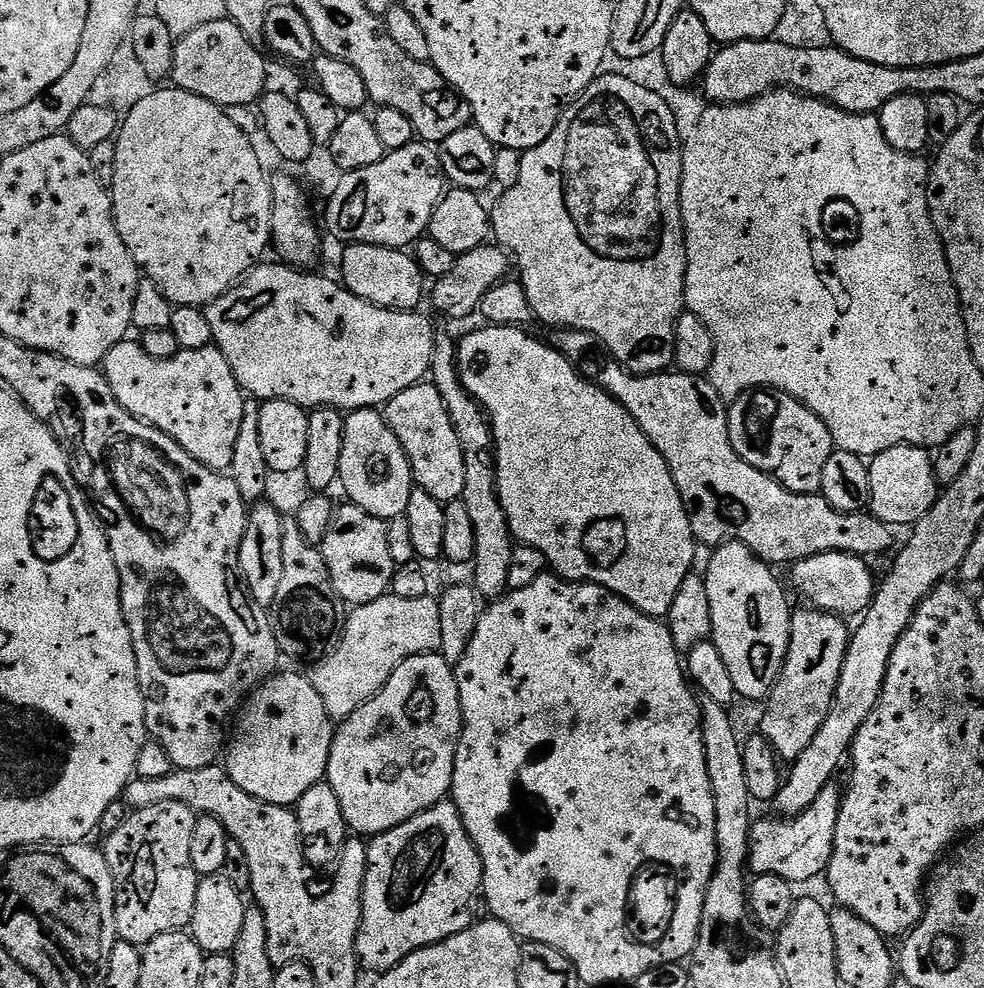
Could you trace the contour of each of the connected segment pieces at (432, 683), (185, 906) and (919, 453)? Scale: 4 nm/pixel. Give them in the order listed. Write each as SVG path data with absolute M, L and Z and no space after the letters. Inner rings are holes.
M440 654L411 656L402 662L402 666L390 674L380 693L358 706L358 710L354 710L354 714L350 714L335 729L332 737L326 782L334 794L338 794L338 806L342 806L344 821L349 829L364 838L380 836L441 803L452 790L454 758L463 728L453 665L448 664Z
M160 800L154 806L137 808L113 830L102 851L114 878L116 891L116 935L137 946L149 944L158 934L187 929L194 918L194 902L200 880L190 862L190 834L194 830L197 813L189 804Z
M899 444L890 450L882 450L882 454L871 457L868 477L868 508L871 515L879 518L883 524L917 524L934 506L938 495L938 481L932 469L932 456L927 448Z

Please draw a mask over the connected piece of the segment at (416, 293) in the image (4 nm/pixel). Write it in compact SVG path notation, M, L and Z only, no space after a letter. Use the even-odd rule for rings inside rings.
M348 244L340 256L340 276L345 288L358 298L370 302L379 308L388 308L391 312L410 312L419 309L420 299L426 296L426 277L418 266L415 255L398 248L370 246L369 244Z

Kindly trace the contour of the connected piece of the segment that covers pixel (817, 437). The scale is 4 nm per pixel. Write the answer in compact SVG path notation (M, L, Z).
M749 390L728 404L728 437L747 464L772 476L791 492L816 494L822 482L822 466L834 450L826 422L802 402L785 392Z

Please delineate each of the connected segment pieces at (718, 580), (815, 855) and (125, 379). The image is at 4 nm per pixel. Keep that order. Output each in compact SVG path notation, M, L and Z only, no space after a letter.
M729 540L717 547L710 558L710 570L703 577L706 582L706 594L710 598L710 618L712 619L712 635L710 637L712 643L718 646L718 651L722 654L722 659L726 662L726 670L730 670L730 678L734 681L734 690L737 697L748 700L763 701L775 686L777 678L780 676L780 671L784 665L784 659L788 653L790 646L790 626L792 625L793 605L788 605L788 596L784 593L784 588L780 585L780 580L775 576L773 569L765 564L763 560L759 560L750 549L742 542L737 540Z
M827 784L802 814L791 818L757 819L753 823L752 836L748 840L748 868L754 870L756 876L774 874L793 886L799 886L827 873L842 799L842 788L838 784Z
M129 338L106 354L102 371L114 398L134 418L174 438L202 466L223 473L231 469L246 396L219 348L182 350L174 358L159 360L150 358L139 342Z

